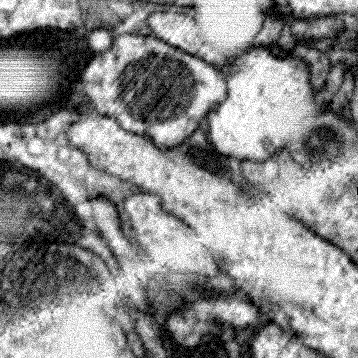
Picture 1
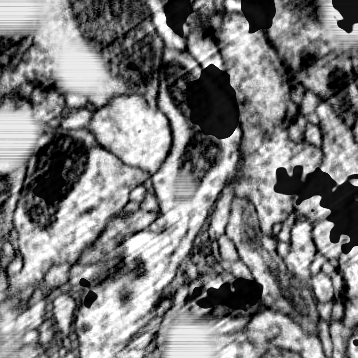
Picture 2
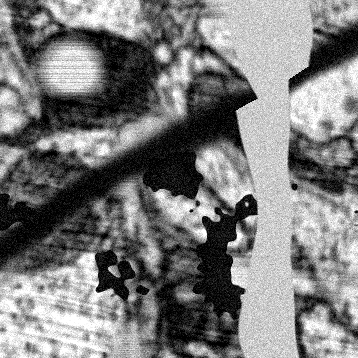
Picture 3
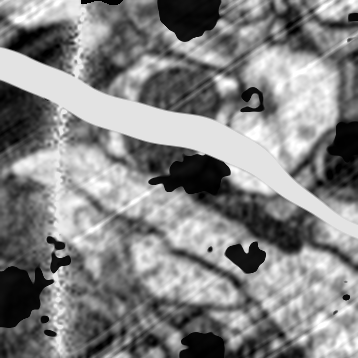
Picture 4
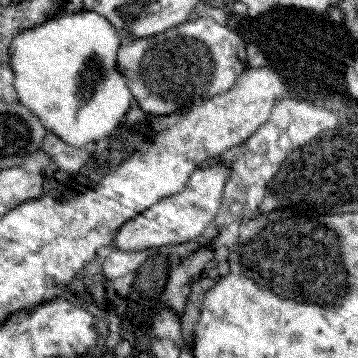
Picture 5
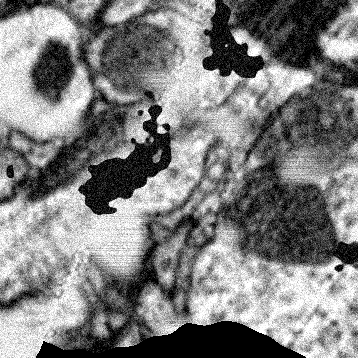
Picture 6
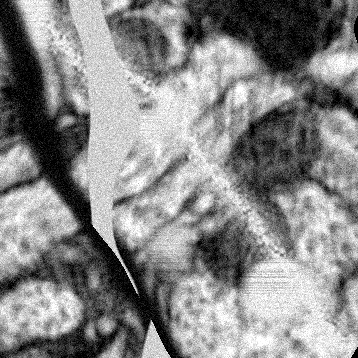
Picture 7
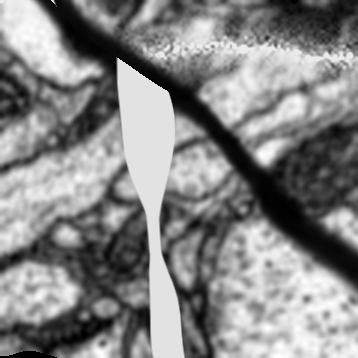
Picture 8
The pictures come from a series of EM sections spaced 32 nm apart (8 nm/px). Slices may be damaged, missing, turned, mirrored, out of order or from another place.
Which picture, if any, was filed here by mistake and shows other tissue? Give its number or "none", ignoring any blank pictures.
2

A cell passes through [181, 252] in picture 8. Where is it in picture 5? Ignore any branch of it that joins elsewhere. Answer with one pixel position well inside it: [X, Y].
[178, 285]

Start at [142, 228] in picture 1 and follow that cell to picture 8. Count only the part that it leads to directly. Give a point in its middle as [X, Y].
[199, 169]

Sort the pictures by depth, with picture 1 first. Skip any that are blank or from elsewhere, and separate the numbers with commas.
1, 3, 4, 5, 6, 7, 8

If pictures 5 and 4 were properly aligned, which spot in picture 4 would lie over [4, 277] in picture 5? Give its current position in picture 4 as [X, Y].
[348, 331]

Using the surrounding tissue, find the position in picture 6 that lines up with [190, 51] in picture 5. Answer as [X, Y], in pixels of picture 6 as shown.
[151, 41]

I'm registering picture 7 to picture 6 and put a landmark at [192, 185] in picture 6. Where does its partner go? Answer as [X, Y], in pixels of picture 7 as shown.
[162, 222]

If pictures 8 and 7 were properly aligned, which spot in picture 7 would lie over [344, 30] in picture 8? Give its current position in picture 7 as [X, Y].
[322, 19]

